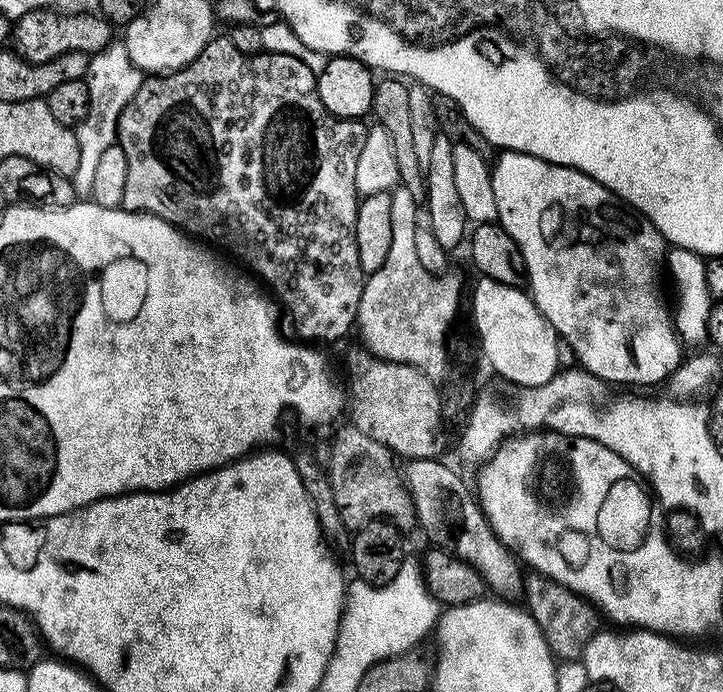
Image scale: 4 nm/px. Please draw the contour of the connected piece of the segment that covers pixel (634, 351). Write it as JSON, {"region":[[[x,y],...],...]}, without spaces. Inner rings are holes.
{"region":[[[507,150],[501,151],[495,157],[495,162],[491,165],[491,180],[493,184],[494,190],[494,198],[497,199],[497,212],[498,212],[498,223],[504,230],[510,234],[511,238],[514,238],[514,242],[517,243],[519,250],[521,250],[522,258],[525,260],[525,270],[526,270],[526,288],[527,291],[530,293],[530,297],[533,303],[536,304],[537,310],[541,312],[548,319],[550,326],[554,328],[559,339],[563,341],[566,345],[568,343],[568,348],[570,351],[573,352],[574,355],[577,356],[578,359],[581,360],[579,363],[582,365],[583,371],[592,373],[593,376],[597,376],[602,382],[607,382],[609,385],[612,384],[656,384],[659,382],[667,381],[668,377],[671,375],[673,371],[682,361],[682,354],[680,354],[680,340],[676,337],[676,329],[677,325],[675,323],[670,322],[667,324],[664,319],[669,318],[670,316],[670,308],[668,310],[667,306],[664,305],[664,300],[660,297],[660,266],[662,270],[662,265],[665,263],[666,260],[666,241],[664,239],[664,235],[656,229],[652,223],[647,220],[644,216],[641,216],[639,212],[636,211],[635,208],[632,207],[630,204],[625,204],[623,200],[620,199],[619,196],[615,196],[614,193],[610,191],[610,189],[605,184],[600,184],[594,178],[590,178],[586,175],[585,172],[578,171],[577,168],[567,168],[566,166],[562,166],[561,164],[551,164],[548,160],[543,160],[542,158],[538,158],[537,156],[531,156],[530,154],[526,154],[525,152],[510,152]]]}

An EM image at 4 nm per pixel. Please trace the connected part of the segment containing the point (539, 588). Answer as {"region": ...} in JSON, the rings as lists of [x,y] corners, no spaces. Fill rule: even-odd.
{"region":[[[539,574],[529,575],[525,579],[522,600],[525,600],[523,603],[526,611],[534,618],[538,630],[542,630],[553,657],[561,661],[579,661],[583,657],[584,647],[602,624],[601,617],[587,600],[583,600],[566,586]]]}

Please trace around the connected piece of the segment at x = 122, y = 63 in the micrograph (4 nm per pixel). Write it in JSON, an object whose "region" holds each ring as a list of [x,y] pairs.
{"region":[[[112,42],[108,47],[93,55],[88,62],[86,83],[90,90],[90,106],[82,123],[74,131],[78,138],[78,170],[71,176],[77,197],[91,197],[94,190],[94,177],[100,156],[116,143],[116,127],[122,110],[138,94],[142,83],[142,73],[130,62],[130,54],[122,42]]]}

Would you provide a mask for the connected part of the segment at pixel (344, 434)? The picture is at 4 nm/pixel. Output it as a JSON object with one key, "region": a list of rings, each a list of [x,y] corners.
{"region":[[[353,423],[345,424],[345,428],[335,429],[337,432],[332,436],[328,460],[326,456],[328,481],[334,490],[334,502],[338,506],[338,514],[342,514],[342,522],[349,530],[355,530],[365,522],[379,518],[408,534],[411,528],[417,527],[416,507],[398,464],[396,468],[393,453],[367,437]]]}

